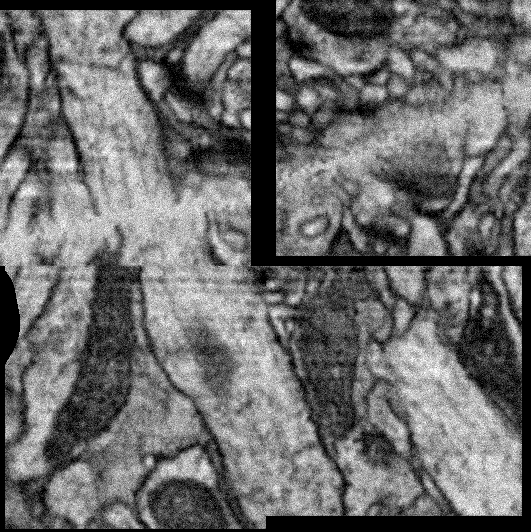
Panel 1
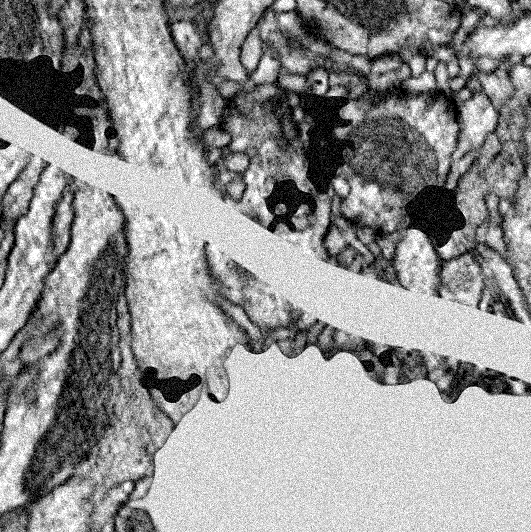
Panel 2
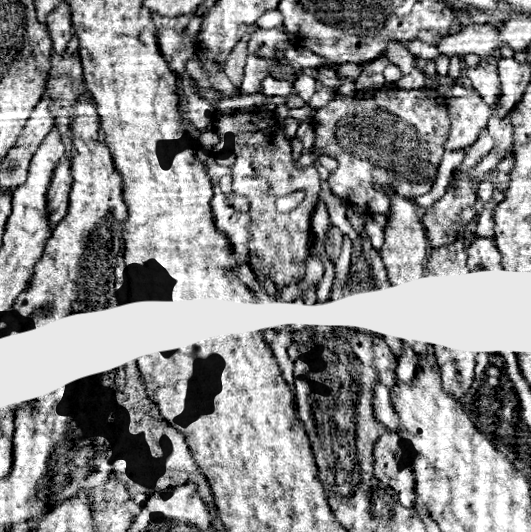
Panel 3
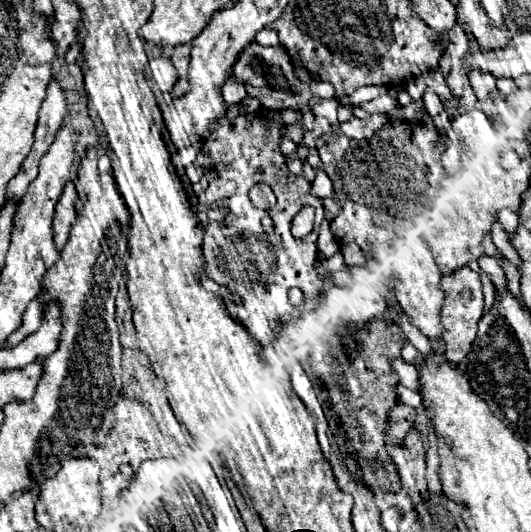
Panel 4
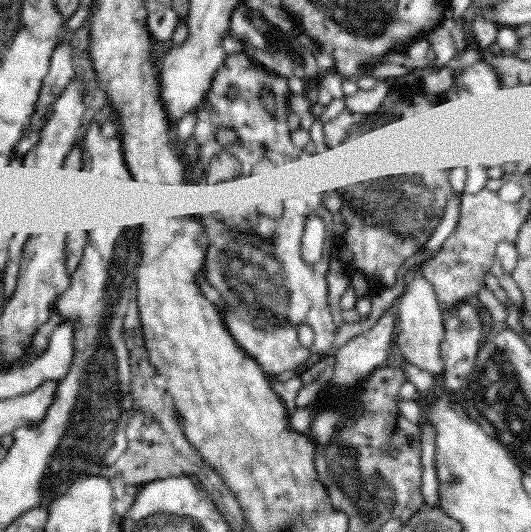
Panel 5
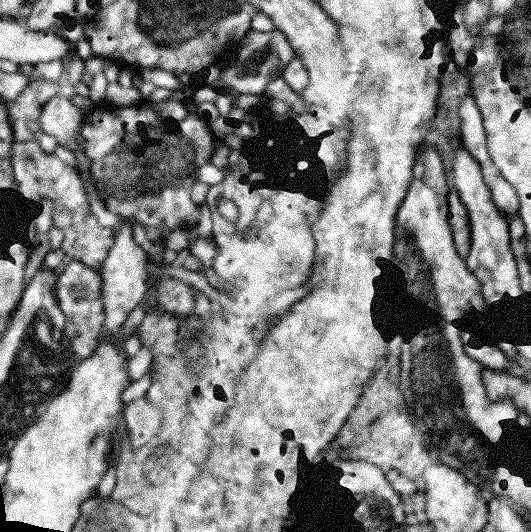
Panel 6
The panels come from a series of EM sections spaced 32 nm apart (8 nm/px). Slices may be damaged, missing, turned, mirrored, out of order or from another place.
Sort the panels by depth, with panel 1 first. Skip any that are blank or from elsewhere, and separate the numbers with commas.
1, 3, 2, 6, 4, 5

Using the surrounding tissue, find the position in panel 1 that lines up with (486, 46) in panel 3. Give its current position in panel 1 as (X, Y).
(491, 61)

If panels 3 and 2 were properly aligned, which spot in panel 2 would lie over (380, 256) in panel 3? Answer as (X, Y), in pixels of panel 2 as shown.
(391, 265)

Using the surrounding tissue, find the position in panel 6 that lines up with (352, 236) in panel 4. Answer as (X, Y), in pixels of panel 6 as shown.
(177, 220)

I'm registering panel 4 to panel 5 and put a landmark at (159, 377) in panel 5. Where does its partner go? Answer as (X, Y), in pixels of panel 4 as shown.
(150, 359)

